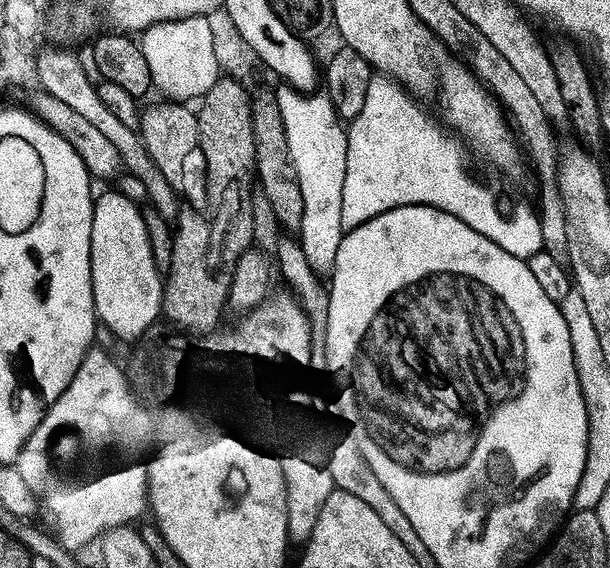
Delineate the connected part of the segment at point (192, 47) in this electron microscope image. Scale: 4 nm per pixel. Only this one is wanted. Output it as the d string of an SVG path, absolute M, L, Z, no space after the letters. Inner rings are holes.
M207 16L189 20L167 20L139 33L138 43L150 66L152 87L172 102L194 102L203 98L222 75L214 54L214 39Z

